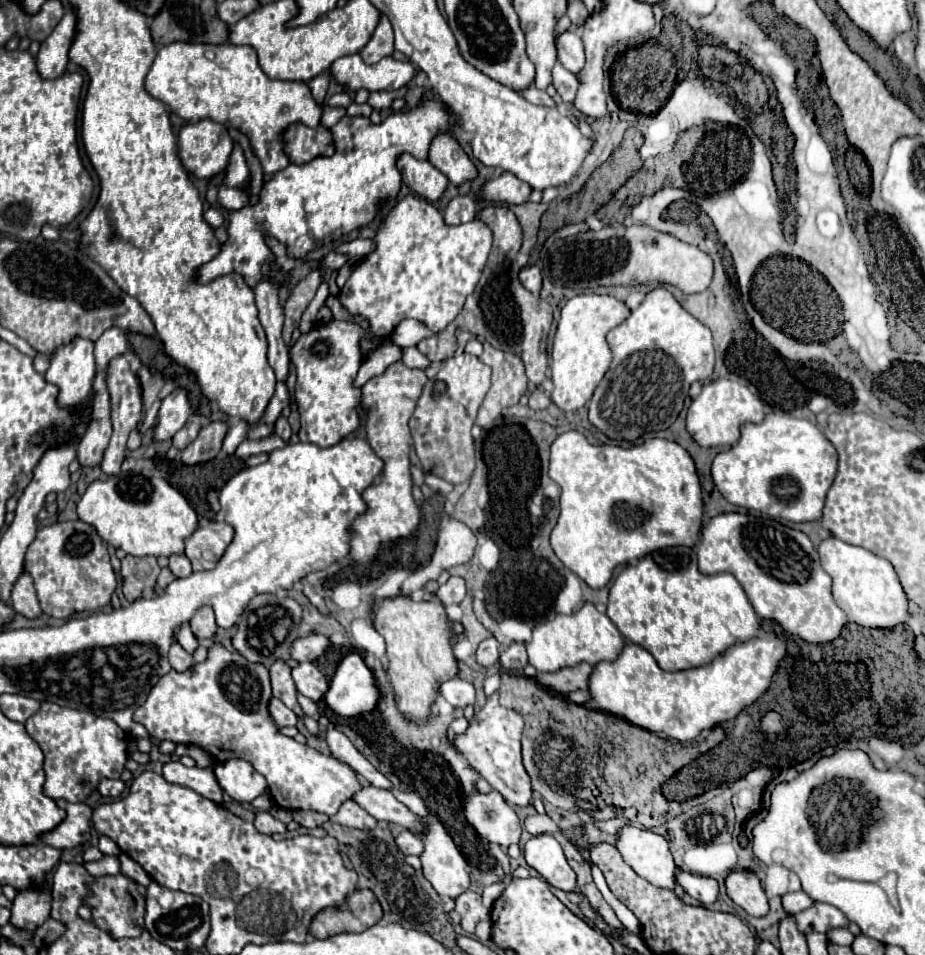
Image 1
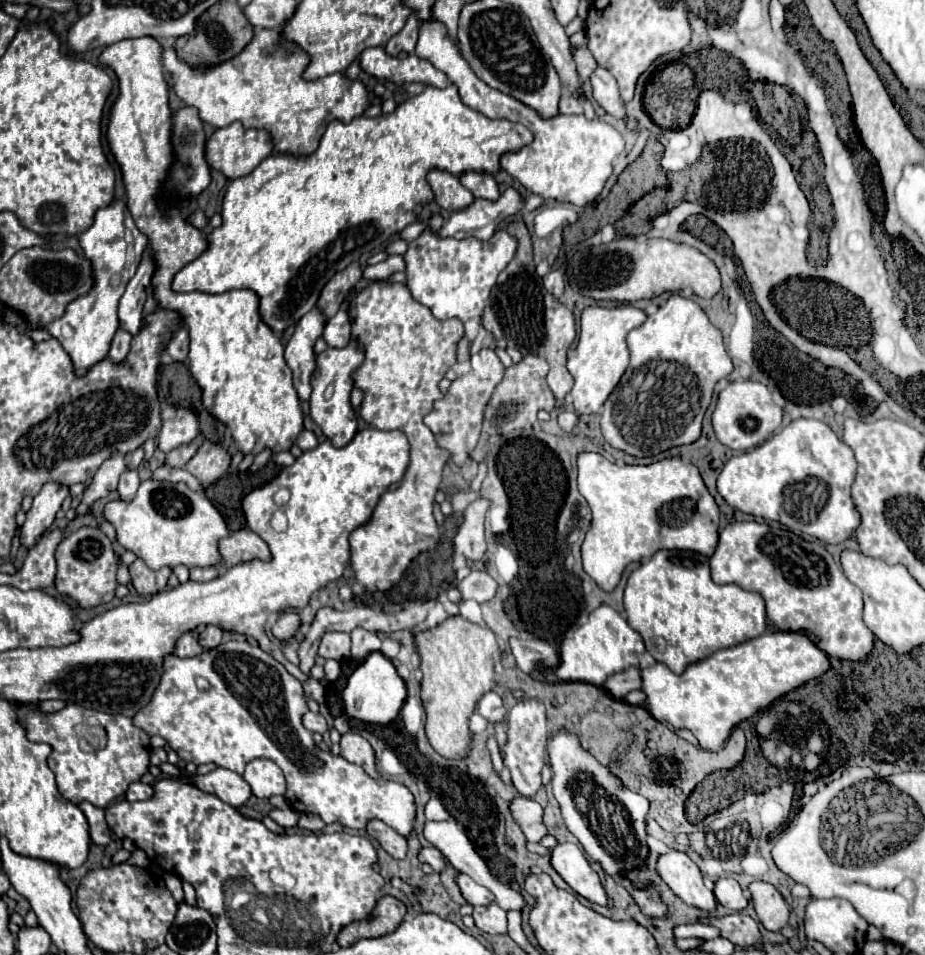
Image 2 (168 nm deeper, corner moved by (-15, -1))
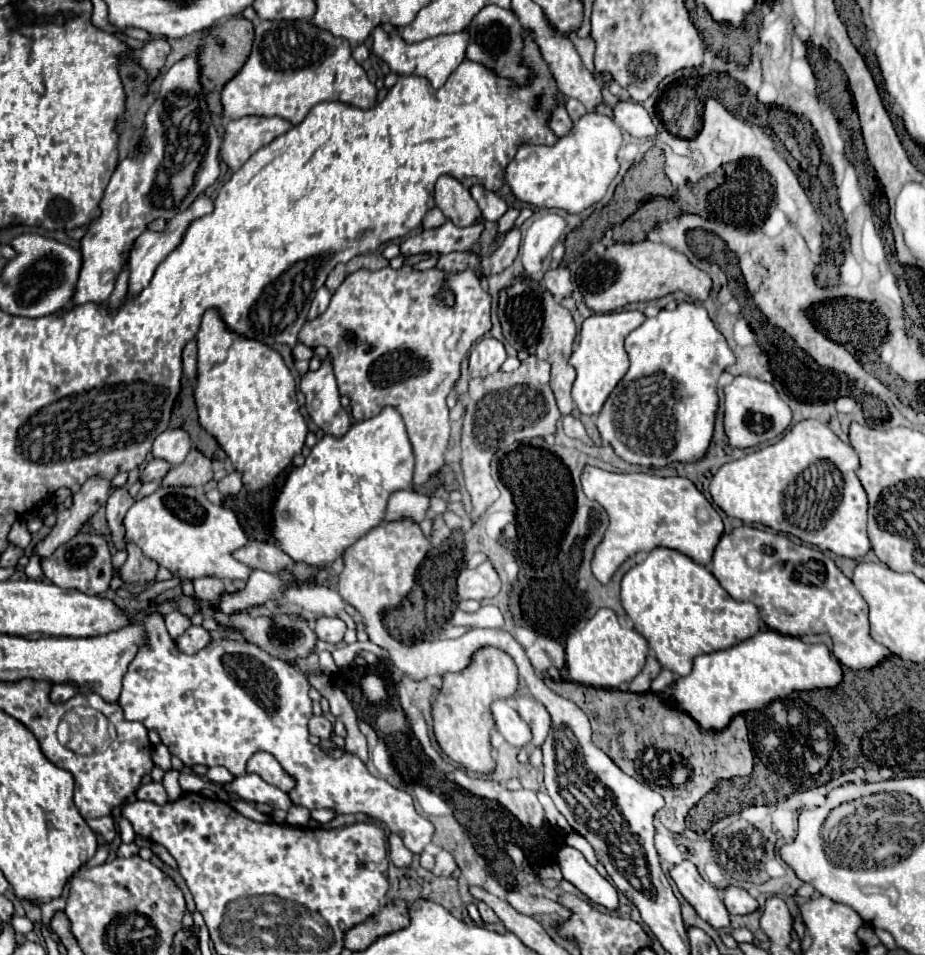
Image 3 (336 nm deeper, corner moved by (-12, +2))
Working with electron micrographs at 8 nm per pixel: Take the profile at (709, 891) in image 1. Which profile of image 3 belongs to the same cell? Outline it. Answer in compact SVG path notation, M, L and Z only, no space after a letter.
M740 886L724 888L724 904L730 914L750 914L758 908L758 902Z

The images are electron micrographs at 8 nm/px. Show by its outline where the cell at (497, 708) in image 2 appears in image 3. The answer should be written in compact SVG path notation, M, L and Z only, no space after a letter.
M496 700L492 702L492 716L496 722L498 732L516 748L524 746L530 740L530 728L522 722L518 712L508 700Z

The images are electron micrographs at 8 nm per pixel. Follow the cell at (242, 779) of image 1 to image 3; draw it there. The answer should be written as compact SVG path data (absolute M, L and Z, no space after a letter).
M256 752L250 760L248 760L248 772L254 772L258 774L264 782L284 790L284 792L290 792L294 788L294 778L290 778L282 766L276 762L276 758L268 752Z

